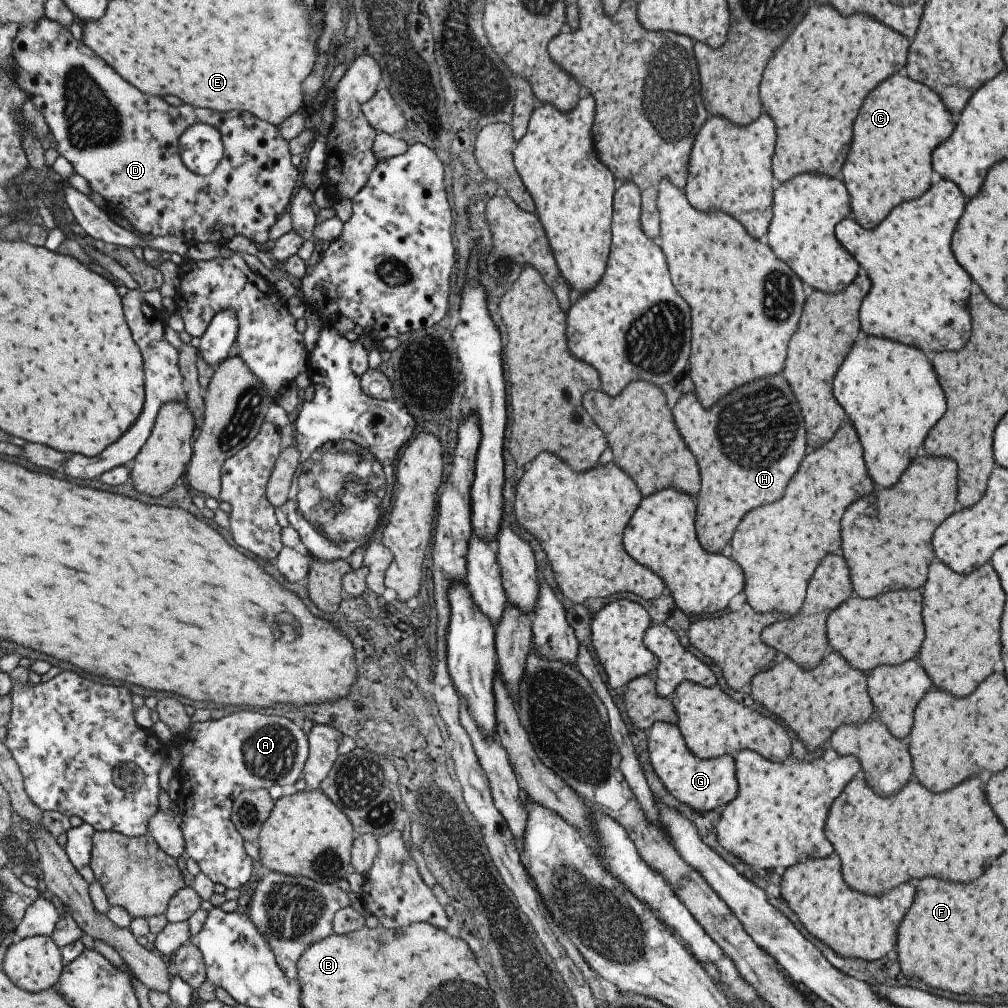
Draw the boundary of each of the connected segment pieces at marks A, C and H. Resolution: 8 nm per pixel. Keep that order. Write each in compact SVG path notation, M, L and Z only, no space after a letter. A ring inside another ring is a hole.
M239 710L221 720L206 720L202 723L191 723L183 732L183 744L179 748L183 784L180 786L177 804L180 809L179 828L184 840L185 854L197 862L202 872L213 884L223 884L225 888L239 888L251 876L251 857L244 851L240 834L230 821L232 800L244 790L271 788L278 784L295 784L301 778L301 769L308 755L307 735L303 730L283 718Z
M893 74L885 82L881 82L875 90L867 94L863 100L863 106L859 108L859 114L853 124L853 140L849 154L845 158L845 164L841 168L841 180L843 186L849 192L851 198L851 212L853 220L861 228L875 228L893 206L905 200L919 198L931 184L931 152L933 148L947 140L953 132L953 118L943 108L941 100L935 92L931 92L927 86L911 82L907 76Z
M777 376L753 380L721 398L709 410L703 410L693 394L681 396L672 408L672 417L686 447L697 460L701 488L697 502L694 529L701 548L720 554L727 546L741 516L751 508L779 500L787 482L805 456L805 432L799 406L787 386ZM719 414L721 414L721 452L719 452ZM765 432L771 448L765 448Z

